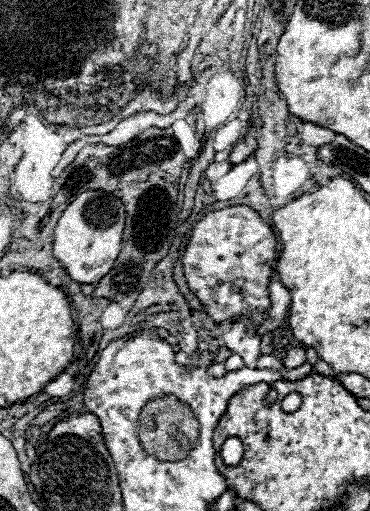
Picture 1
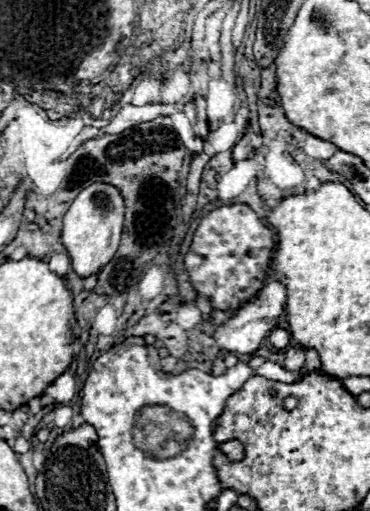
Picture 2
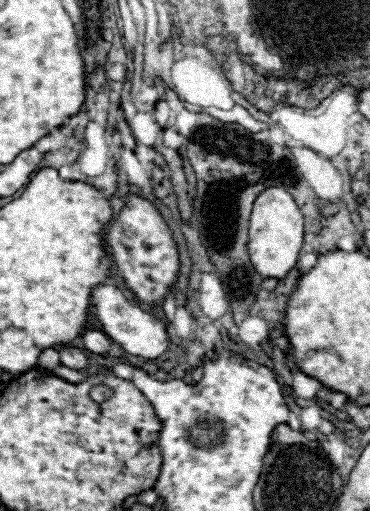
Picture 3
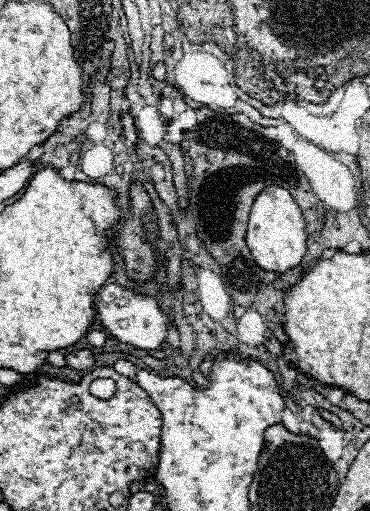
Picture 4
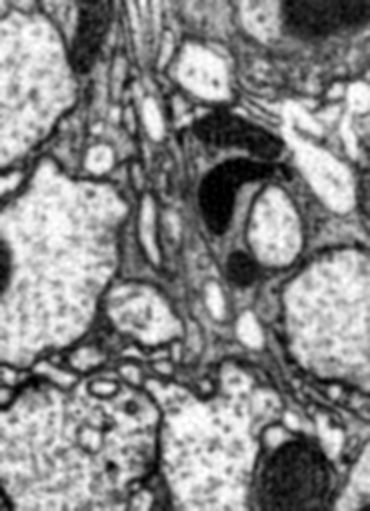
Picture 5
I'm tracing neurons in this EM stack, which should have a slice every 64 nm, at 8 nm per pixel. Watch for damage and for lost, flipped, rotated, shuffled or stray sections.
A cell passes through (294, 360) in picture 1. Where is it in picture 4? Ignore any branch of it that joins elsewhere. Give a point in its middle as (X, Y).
(80, 360)

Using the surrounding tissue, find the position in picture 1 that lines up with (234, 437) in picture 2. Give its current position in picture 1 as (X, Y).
(231, 438)

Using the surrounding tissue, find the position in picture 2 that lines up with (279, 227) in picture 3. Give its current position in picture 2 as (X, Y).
(90, 224)

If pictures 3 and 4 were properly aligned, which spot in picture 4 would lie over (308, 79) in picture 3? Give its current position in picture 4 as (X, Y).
(315, 77)

